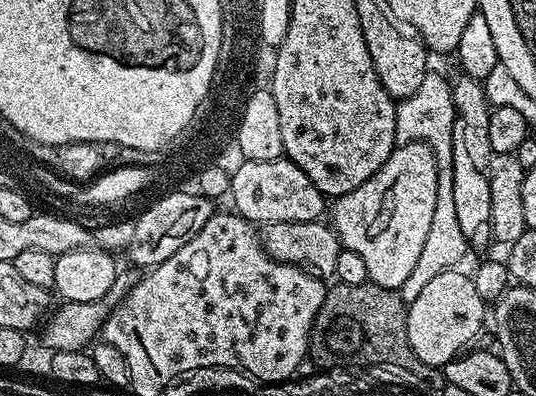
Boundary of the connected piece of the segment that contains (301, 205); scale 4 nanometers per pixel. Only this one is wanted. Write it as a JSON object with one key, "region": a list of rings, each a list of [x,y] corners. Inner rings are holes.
{"region":[[[287,158],[246,161],[231,175],[231,198],[231,207],[257,226],[274,222],[310,222],[321,219],[326,212],[326,197]]]}

